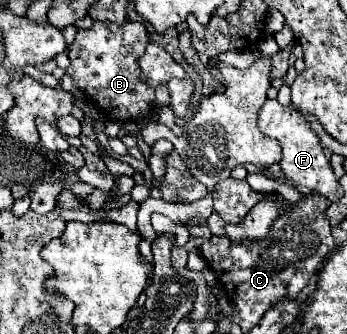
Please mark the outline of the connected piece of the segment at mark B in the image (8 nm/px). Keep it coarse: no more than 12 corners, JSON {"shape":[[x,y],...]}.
{"shape":[[144,23],[76,33],[70,75],[108,117],[136,121],[154,89]]}

